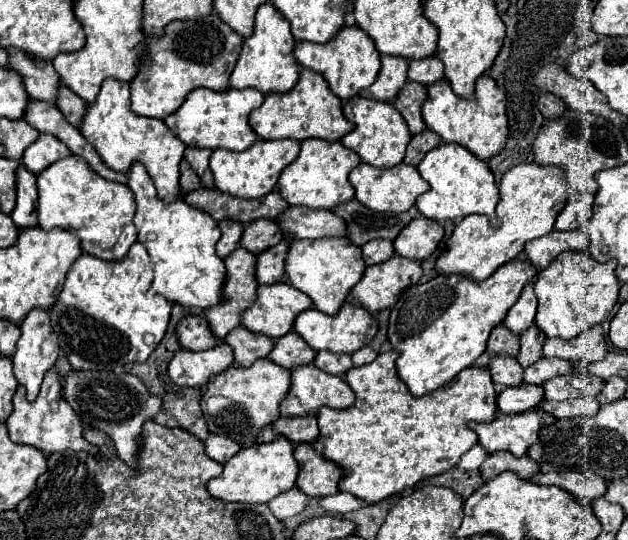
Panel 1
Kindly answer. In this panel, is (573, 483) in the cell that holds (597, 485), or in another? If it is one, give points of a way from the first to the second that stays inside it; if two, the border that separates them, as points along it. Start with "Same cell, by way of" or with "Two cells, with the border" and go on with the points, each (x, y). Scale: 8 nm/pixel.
Same cell, by way of (572, 486)

